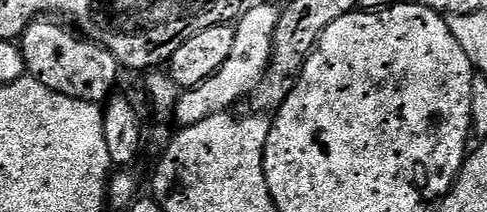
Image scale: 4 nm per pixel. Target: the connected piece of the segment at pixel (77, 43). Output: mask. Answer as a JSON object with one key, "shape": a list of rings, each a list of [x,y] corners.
{"shape":[[[35,20],[22,33],[20,49],[26,61],[26,74],[57,94],[81,102],[105,103],[115,93],[114,85],[118,82],[120,67],[116,56],[104,49],[101,42],[57,24],[62,25],[54,20]]]}

